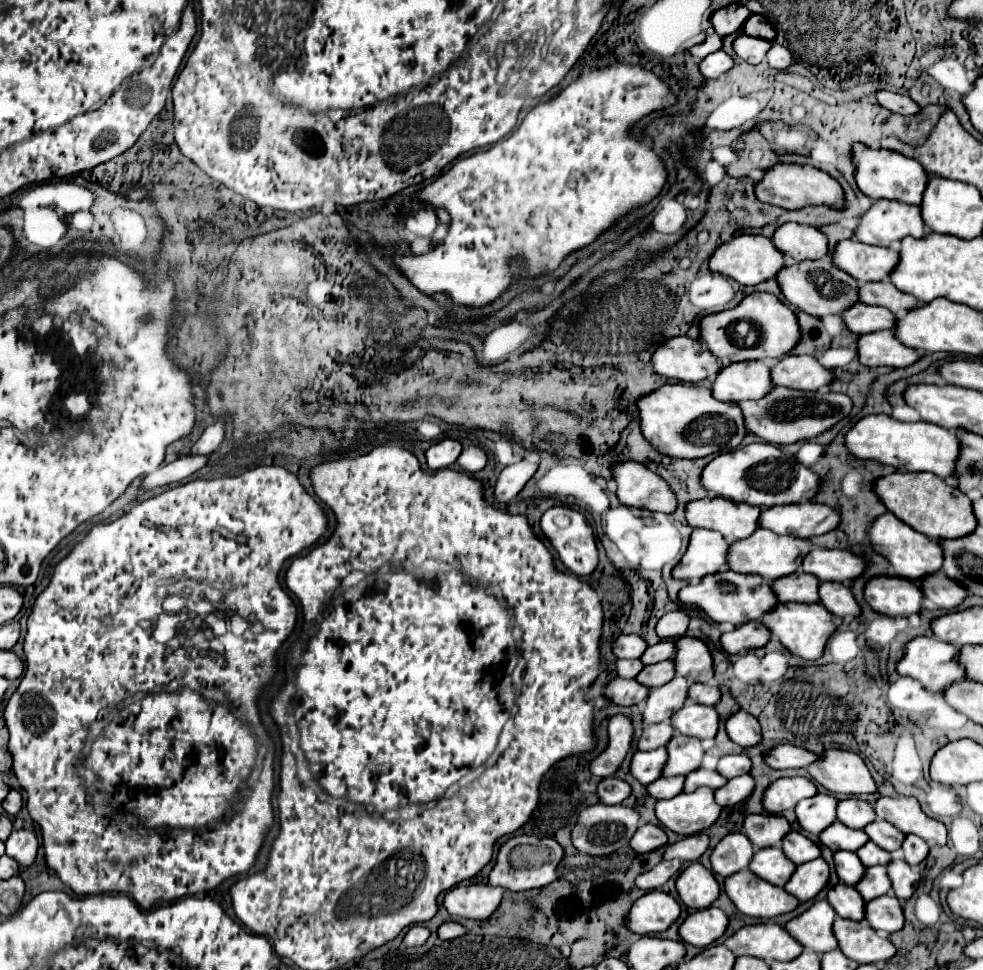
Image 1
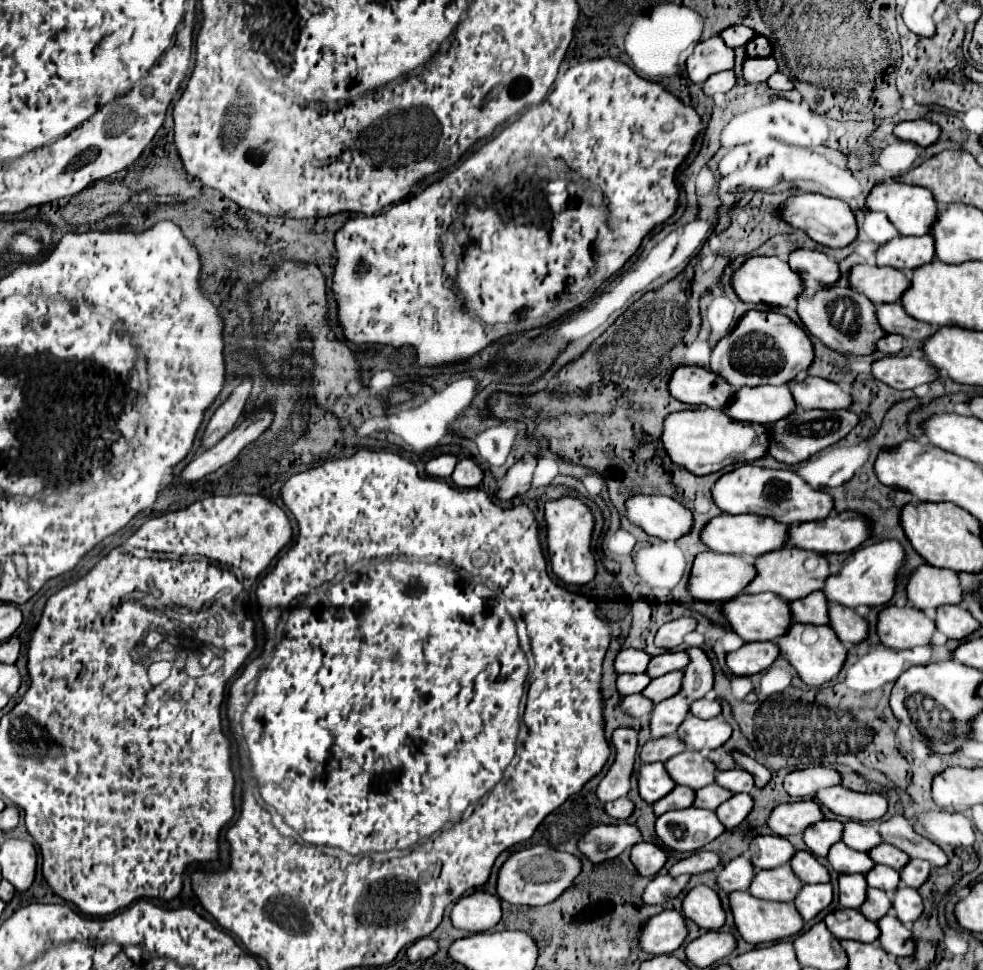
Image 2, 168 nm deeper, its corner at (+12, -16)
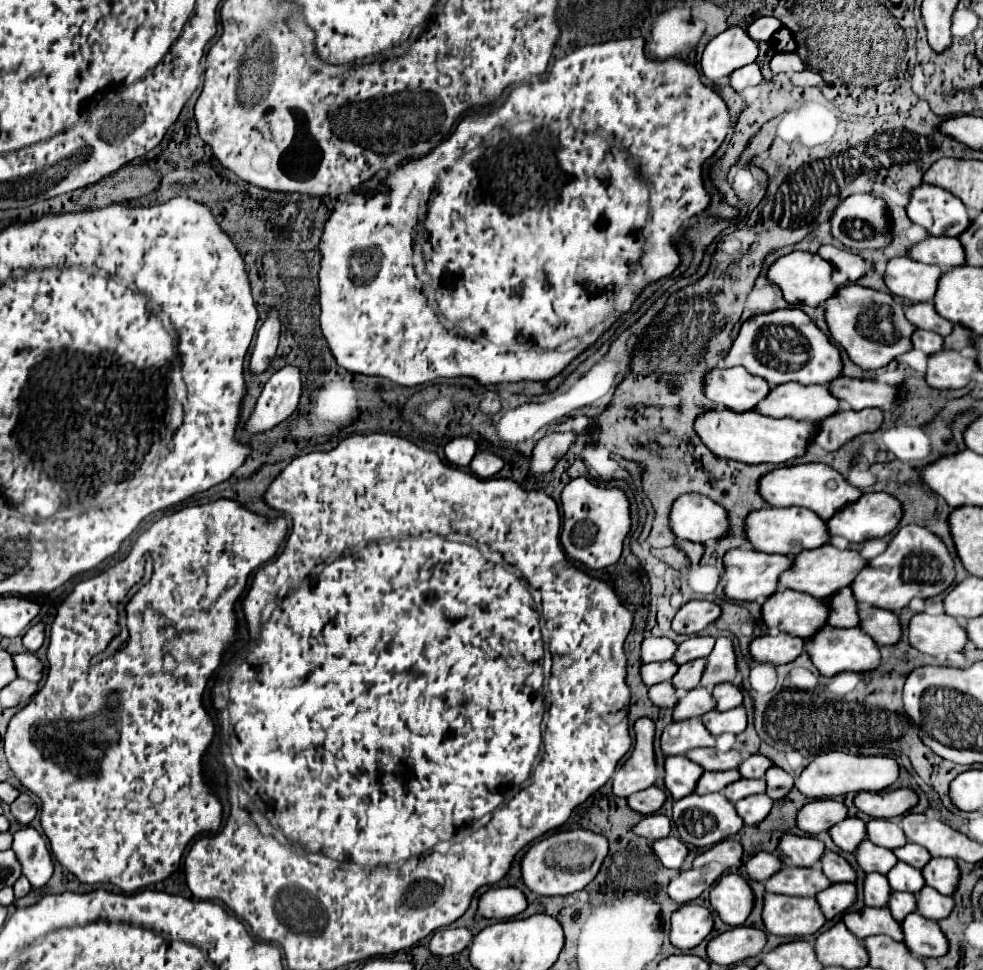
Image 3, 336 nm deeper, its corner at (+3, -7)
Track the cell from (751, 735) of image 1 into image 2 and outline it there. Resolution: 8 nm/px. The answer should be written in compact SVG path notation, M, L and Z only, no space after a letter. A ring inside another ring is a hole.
M734 752L734 760L738 762L740 768L748 770L748 772L754 776L754 780L756 780L756 788L764 788L764 786L770 782L772 772L770 772L766 766L758 764L754 758L744 756L744 754L740 754L740 752Z

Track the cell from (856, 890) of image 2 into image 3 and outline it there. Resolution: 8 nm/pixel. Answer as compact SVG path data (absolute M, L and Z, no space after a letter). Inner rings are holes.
M869 873L863 881L863 901L867 907L885 907L889 901L891 887L881 873Z

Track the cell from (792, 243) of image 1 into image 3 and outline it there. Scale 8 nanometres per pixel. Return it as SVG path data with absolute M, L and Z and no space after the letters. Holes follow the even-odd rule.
M823 245L823 247L819 247L817 253L819 253L825 261L833 263L833 267L835 267L837 271L845 273L845 275L849 277L849 281L853 281L853 283L855 283L861 275L867 275L867 273L873 269L873 265L863 263L863 259L861 259L859 255L855 255L855 253L851 253L851 251L845 251L845 249L837 249L837 247L833 247L833 245Z

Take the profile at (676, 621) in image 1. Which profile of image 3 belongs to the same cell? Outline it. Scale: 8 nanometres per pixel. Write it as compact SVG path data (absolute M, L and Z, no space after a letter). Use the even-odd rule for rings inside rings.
M689 601L677 611L671 623L671 629L681 635L697 635L701 629L713 623L719 615L721 615L721 609L713 601Z

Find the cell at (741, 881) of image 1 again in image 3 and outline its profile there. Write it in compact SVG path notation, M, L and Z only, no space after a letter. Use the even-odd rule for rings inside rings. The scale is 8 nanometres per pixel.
M765 893L761 919L769 933L785 937L811 935L825 923L813 897L789 897L777 893Z

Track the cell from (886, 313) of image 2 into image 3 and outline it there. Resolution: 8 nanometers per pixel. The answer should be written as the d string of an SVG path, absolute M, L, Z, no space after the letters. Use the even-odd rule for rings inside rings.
M931 301L905 305L905 317L915 327L927 329L927 331L935 331L935 333L939 333L943 337L949 335L951 327L953 327L953 323L949 323L947 319L941 319L941 315L937 315L937 311L933 311L933 303Z

